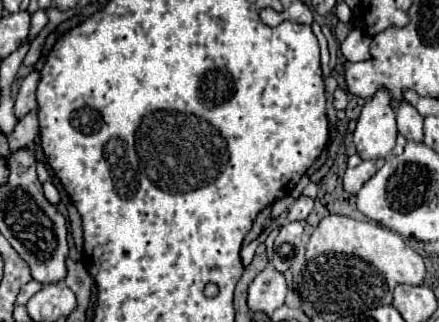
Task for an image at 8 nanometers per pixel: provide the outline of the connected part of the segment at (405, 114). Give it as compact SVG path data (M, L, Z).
M405 101L397 107L397 129L407 141L423 141L423 117Z

